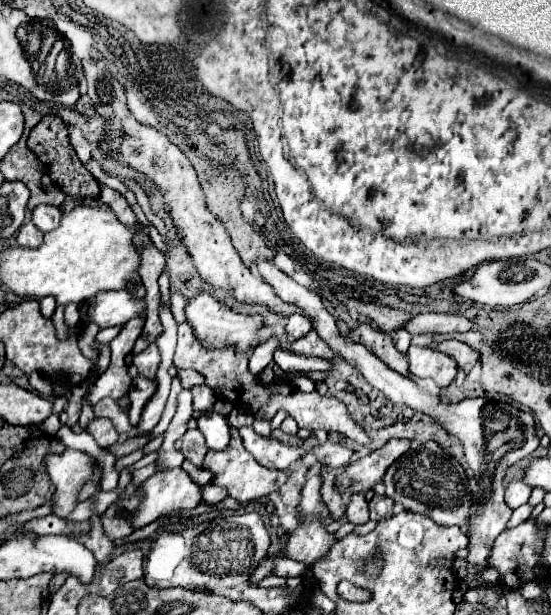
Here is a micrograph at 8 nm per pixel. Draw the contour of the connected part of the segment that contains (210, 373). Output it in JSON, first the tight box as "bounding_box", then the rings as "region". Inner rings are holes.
{"bounding_box":[175,323,371,447],"region":[[[189,323],[179,325],[175,367],[177,369],[195,369],[195,371],[199,371],[205,377],[207,387],[211,387],[219,397],[227,399],[229,403],[233,403],[237,407],[241,407],[241,401],[243,401],[243,405],[249,407],[249,411],[253,413],[255,419],[271,421],[275,417],[275,413],[279,409],[283,409],[303,429],[309,429],[309,431],[317,431],[317,429],[335,431],[335,433],[341,433],[341,435],[345,435],[345,437],[349,437],[349,439],[353,439],[353,441],[357,441],[357,443],[361,443],[365,447],[371,447],[371,439],[353,421],[353,417],[349,415],[345,403],[341,403],[335,397],[323,397],[317,391],[301,393],[291,383],[285,383],[285,381],[273,381],[269,385],[257,383],[257,379],[253,379],[253,375],[249,373],[249,369],[245,365],[245,355],[233,351],[233,347],[221,347],[221,349],[201,347],[201,343],[197,343],[197,337],[193,335],[193,327],[189,327]]]}

